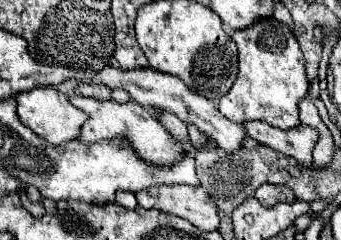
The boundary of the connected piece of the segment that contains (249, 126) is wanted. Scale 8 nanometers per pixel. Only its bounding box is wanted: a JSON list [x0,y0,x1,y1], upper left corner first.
[245,120,319,166]

